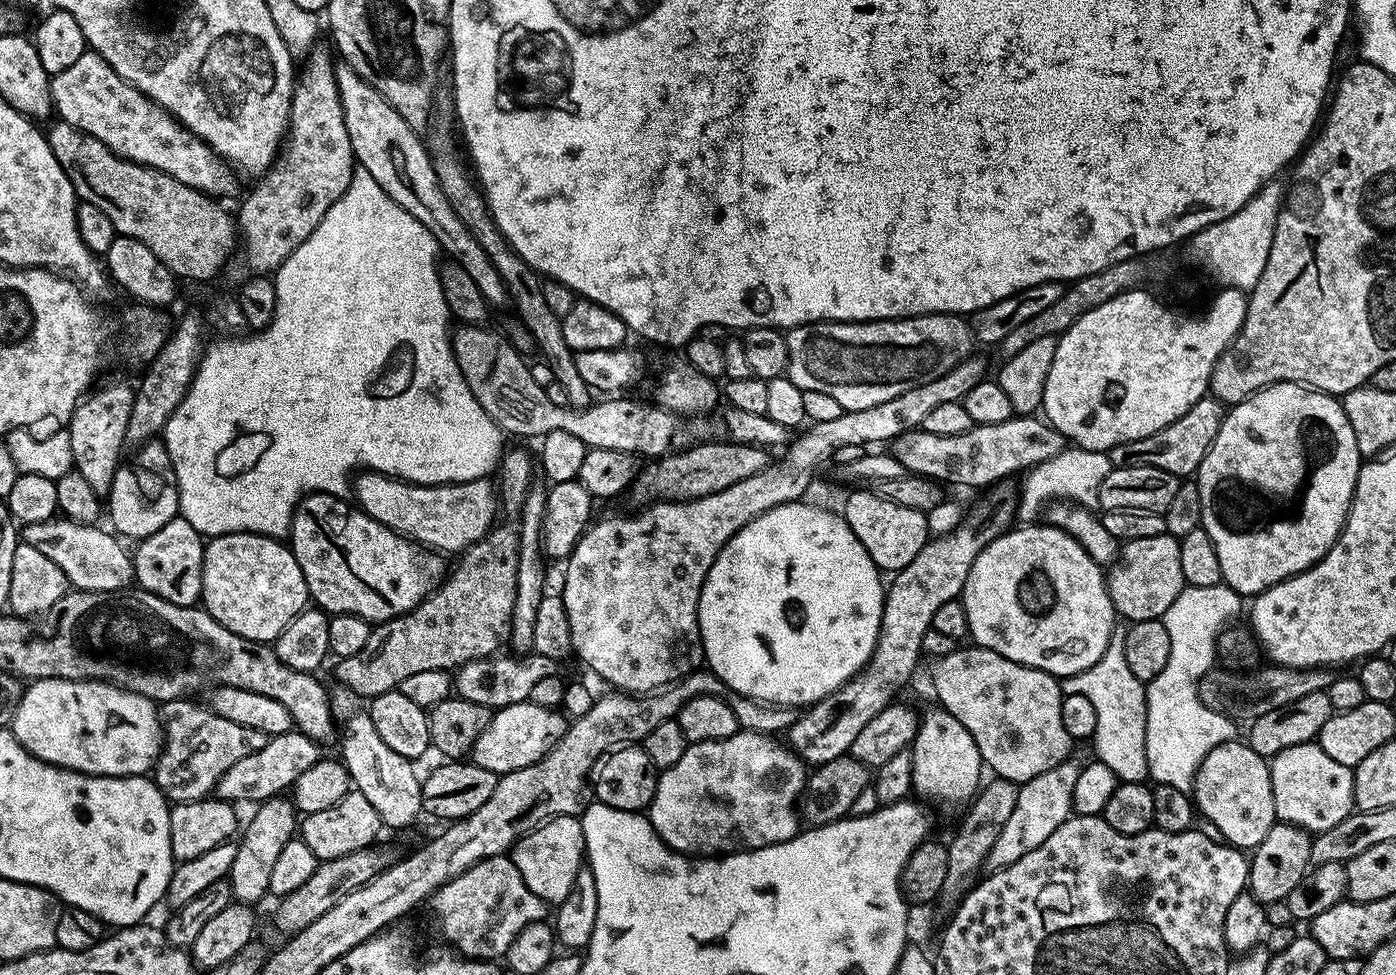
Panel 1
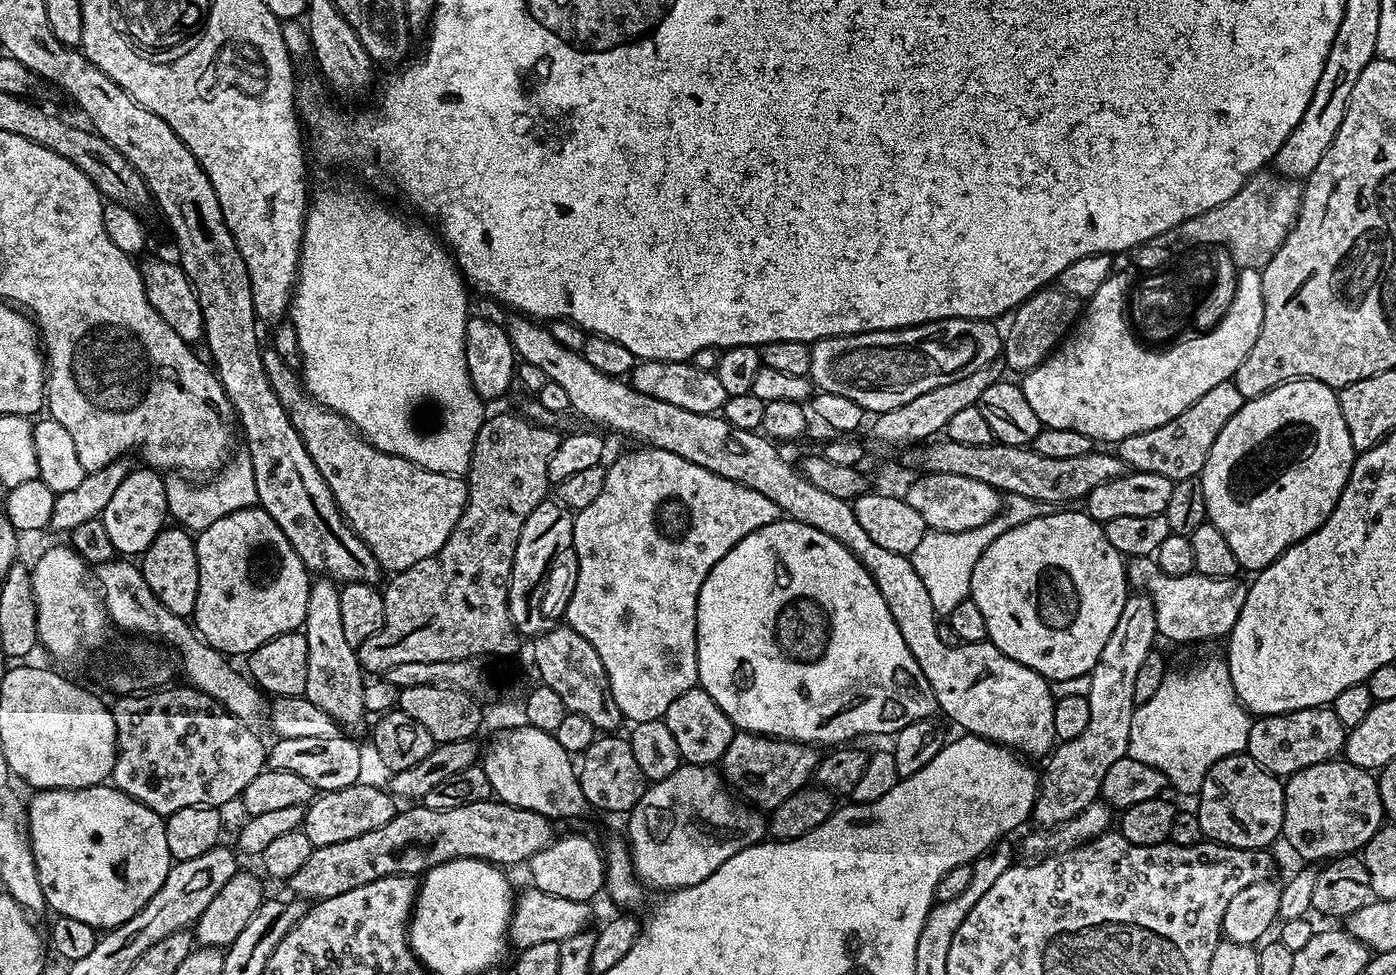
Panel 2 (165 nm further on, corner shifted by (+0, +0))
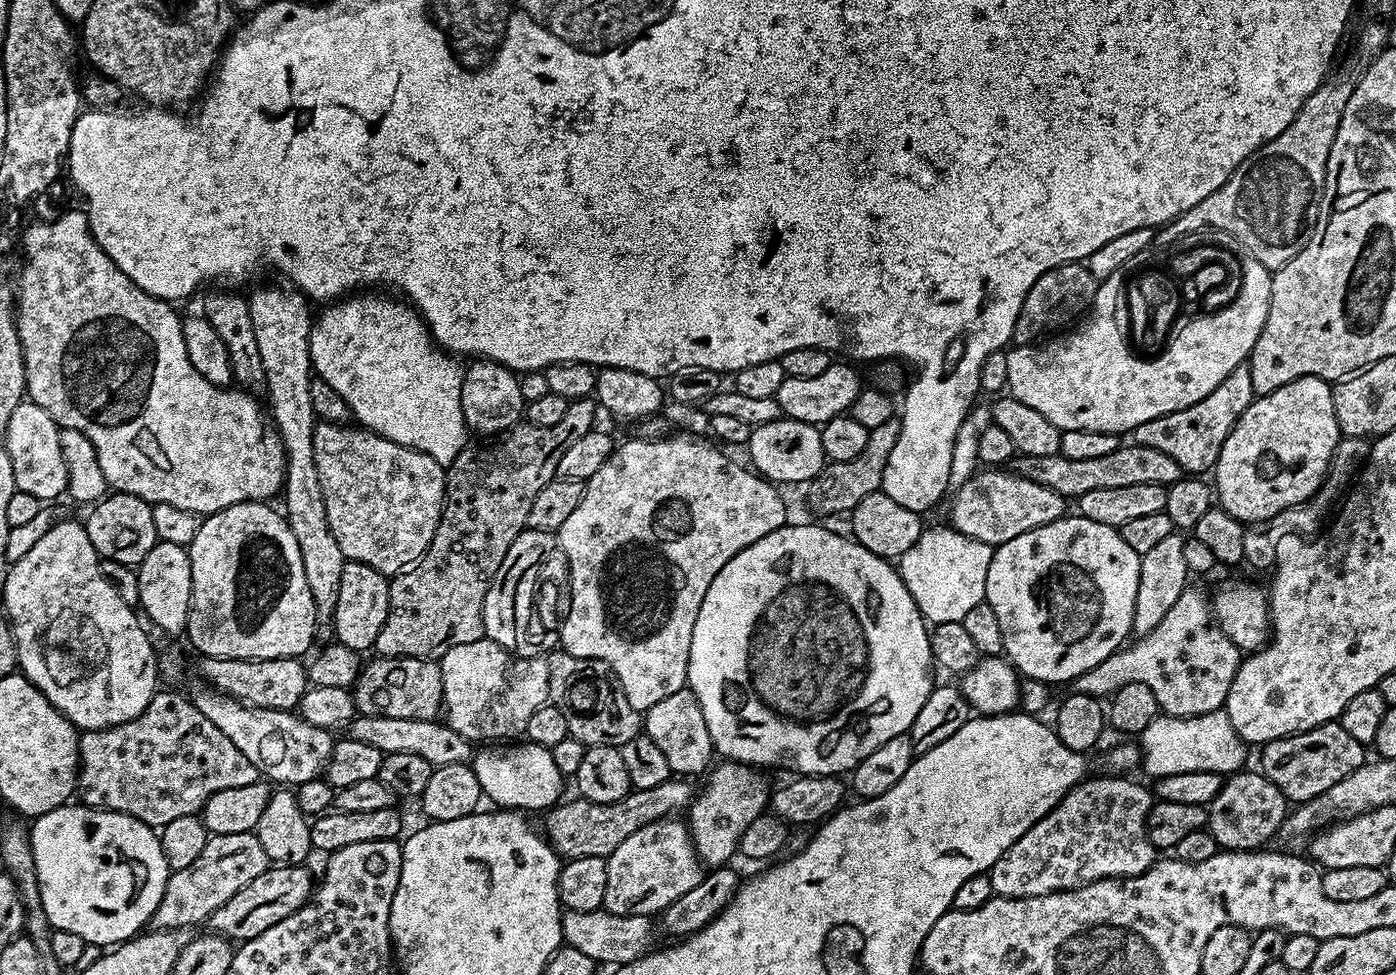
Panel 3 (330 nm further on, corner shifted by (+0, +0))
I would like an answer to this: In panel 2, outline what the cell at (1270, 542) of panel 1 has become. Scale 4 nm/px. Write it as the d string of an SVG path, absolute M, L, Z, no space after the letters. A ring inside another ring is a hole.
M1287 380L1285 384L1271 388L1269 392L1264 392L1261 396L1245 399L1242 410L1238 410L1238 414L1234 414L1234 418L1230 418L1230 422L1226 422L1226 426L1222 426L1222 434L1218 434L1218 438L1214 438L1214 446L1210 446L1210 454L1198 477L1202 486L1202 494L1206 494L1208 520L1214 526L1218 526L1218 530L1222 530L1222 535L1226 537L1230 550L1234 550L1234 558L1238 558L1241 569L1259 570L1270 566L1290 546L1294 546L1302 538L1314 534L1314 530L1318 530L1318 526L1322 526L1322 522L1326 522L1326 518L1330 518L1330 514L1350 478L1352 463L1356 461L1357 455L1356 447L1350 442L1350 430L1346 430L1346 418L1342 418L1337 389L1317 380Z

